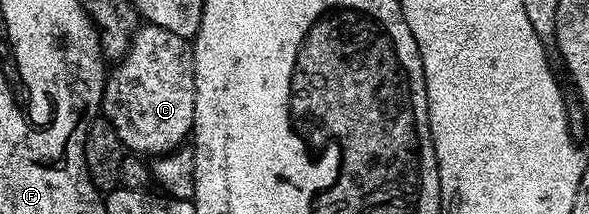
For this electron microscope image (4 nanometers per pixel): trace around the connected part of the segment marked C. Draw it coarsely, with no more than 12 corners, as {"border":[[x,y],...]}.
{"border":[[143,24],[103,84],[102,117],[140,156],[195,124],[192,43]]}

